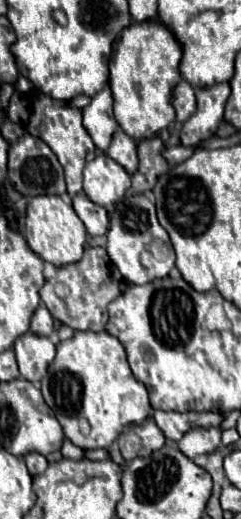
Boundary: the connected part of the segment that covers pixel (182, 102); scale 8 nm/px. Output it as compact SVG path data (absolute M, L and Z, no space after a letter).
M181 79L179 85L175 87L173 107L177 111L177 121L181 123L187 121L187 117L191 117L191 113L195 111L195 91L185 79Z

